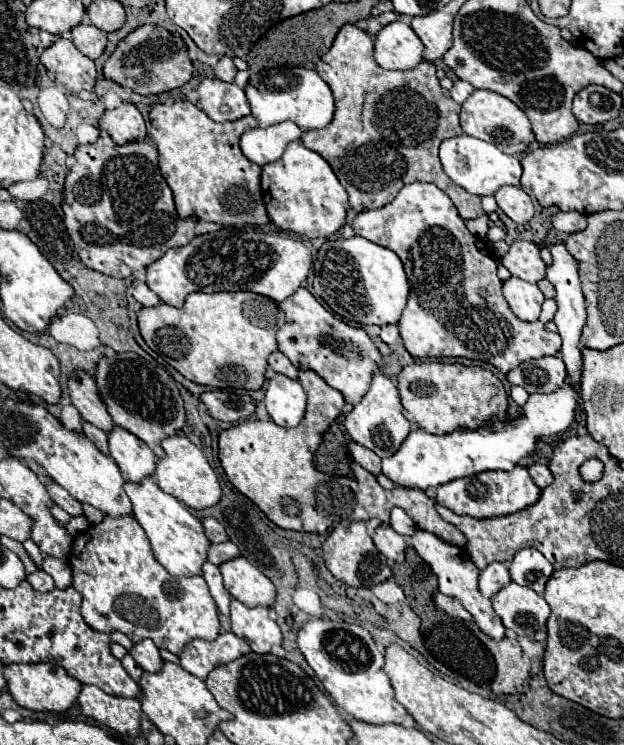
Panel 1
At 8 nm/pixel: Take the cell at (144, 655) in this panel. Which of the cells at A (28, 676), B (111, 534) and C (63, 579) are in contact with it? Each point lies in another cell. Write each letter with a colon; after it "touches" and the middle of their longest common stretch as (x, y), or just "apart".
A: apart
B: touches (150, 638)
C: apart

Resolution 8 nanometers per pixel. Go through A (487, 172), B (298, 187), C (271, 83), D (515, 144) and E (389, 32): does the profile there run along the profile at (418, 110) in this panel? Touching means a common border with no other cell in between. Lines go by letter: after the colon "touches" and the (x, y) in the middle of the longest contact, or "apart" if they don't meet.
A: touches (447, 174)
B: touches (331, 169)
C: touches (333, 99)
D: touches (458, 119)
E: touches (384, 67)

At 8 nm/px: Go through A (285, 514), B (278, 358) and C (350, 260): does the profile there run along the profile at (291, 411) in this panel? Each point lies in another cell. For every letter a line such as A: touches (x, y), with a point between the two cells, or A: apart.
A: touches (303, 414)
B: touches (287, 376)
C: apart

